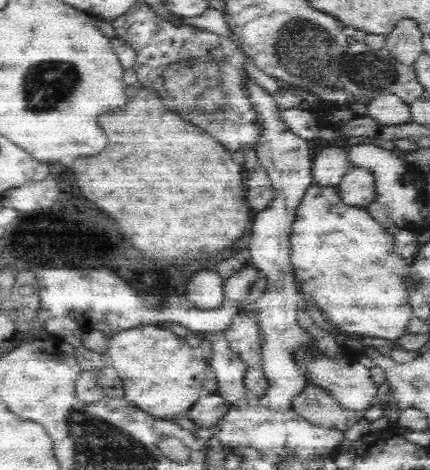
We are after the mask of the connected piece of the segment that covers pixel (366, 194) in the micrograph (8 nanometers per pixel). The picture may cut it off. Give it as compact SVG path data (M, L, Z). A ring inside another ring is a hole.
M351 168L336 187L341 201L348 206L366 208L375 197L374 175L364 168Z

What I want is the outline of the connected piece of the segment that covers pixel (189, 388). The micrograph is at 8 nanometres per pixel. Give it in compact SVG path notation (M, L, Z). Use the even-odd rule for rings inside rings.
M146 325L110 337L105 359L124 381L125 399L144 414L164 419L178 414L184 416L201 397L208 364L198 362L192 350L174 332Z

